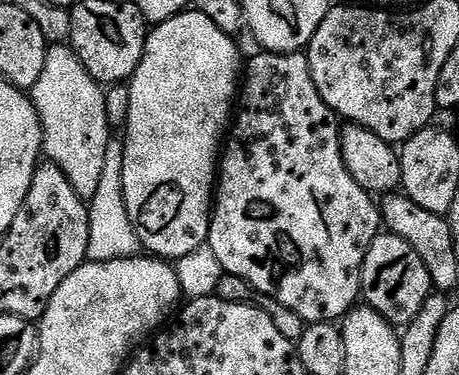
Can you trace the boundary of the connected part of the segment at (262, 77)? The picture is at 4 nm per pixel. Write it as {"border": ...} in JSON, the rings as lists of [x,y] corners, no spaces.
{"border":[[[260,50],[257,53],[249,64],[247,61],[246,75],[238,92],[238,107],[235,109],[234,119],[231,121],[230,131],[222,148],[222,159],[218,165],[218,187],[214,192],[212,225],[208,231],[206,247],[214,250],[214,258],[218,258],[218,262],[227,275],[242,278],[250,282],[250,286],[254,286],[262,294],[282,302],[282,306],[290,306],[290,310],[294,310],[294,314],[298,314],[298,318],[302,318],[305,325],[340,322],[353,308],[357,307],[361,299],[362,266],[366,262],[370,242],[374,242],[374,238],[382,232],[380,209],[377,201],[372,201],[375,200],[373,193],[358,186],[358,182],[354,182],[354,178],[346,170],[340,141],[342,121],[334,110],[330,110],[330,106],[326,106],[326,102],[322,102],[322,94],[318,94],[318,86],[314,86],[314,78],[310,74],[307,55],[303,51],[265,52]]]}

